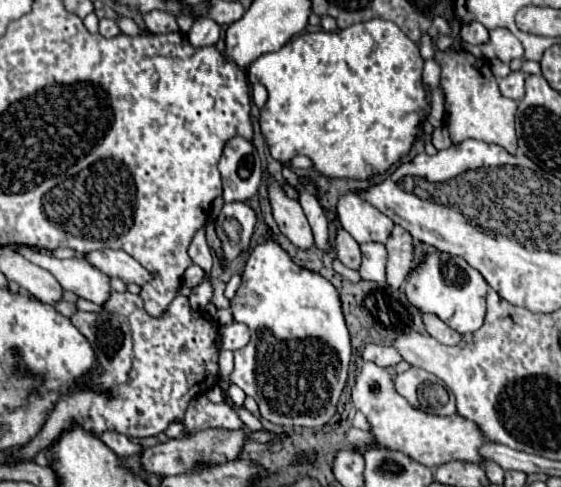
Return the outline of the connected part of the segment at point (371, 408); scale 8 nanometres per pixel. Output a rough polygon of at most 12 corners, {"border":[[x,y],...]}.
{"border":[[366,362],[352,388],[372,448],[436,468],[484,462],[490,440],[460,414],[428,414]]}

